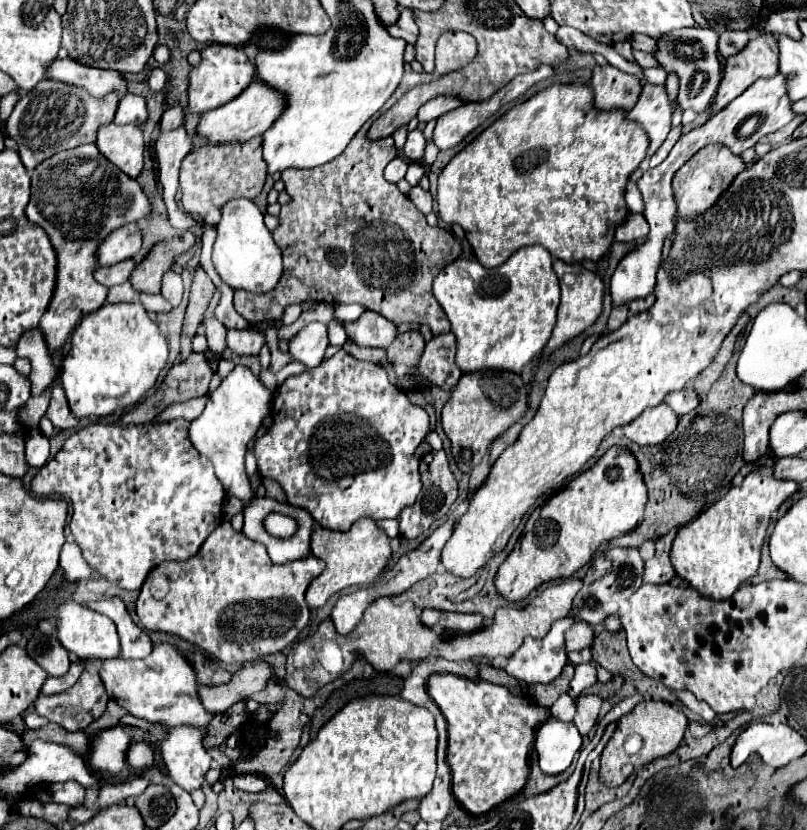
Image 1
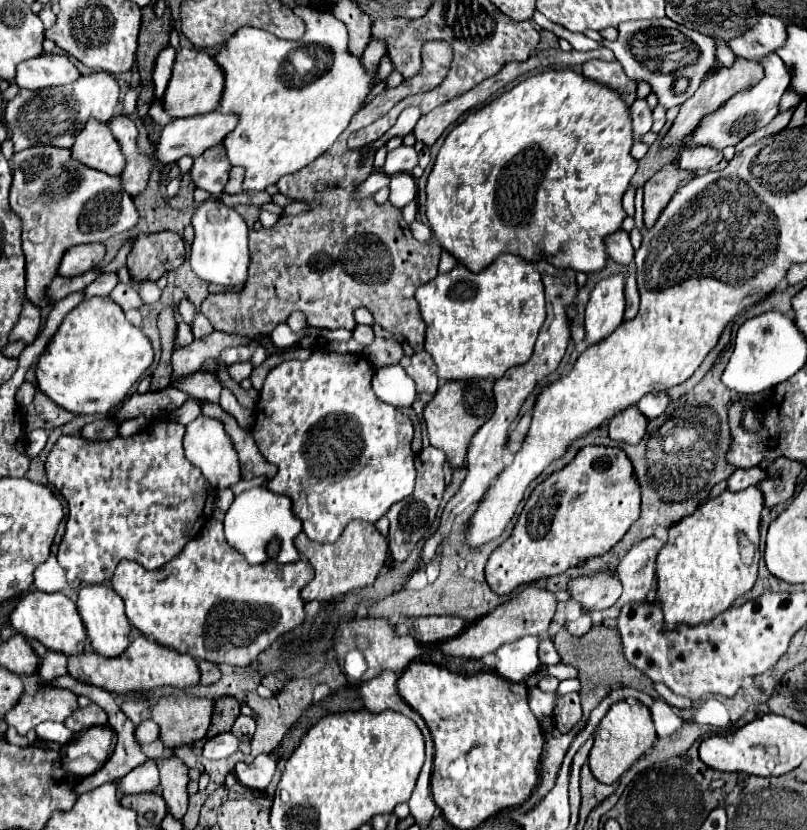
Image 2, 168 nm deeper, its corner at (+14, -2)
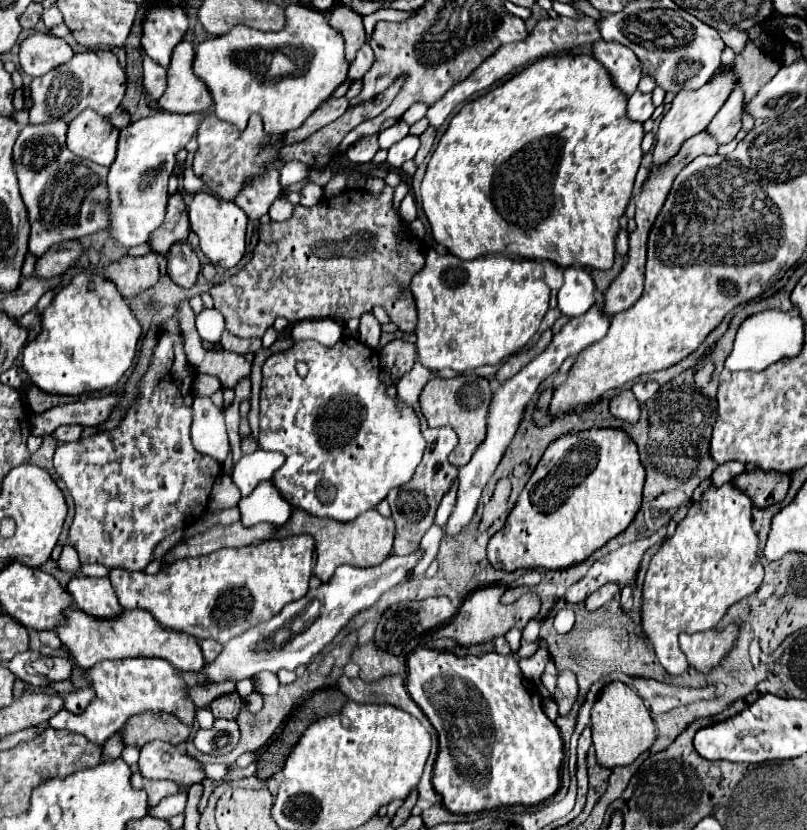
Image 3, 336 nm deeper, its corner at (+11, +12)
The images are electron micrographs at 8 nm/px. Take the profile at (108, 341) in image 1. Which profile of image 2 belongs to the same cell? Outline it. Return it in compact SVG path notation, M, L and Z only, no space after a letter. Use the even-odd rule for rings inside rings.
M99 296L81 302L63 318L37 362L37 386L71 414L107 414L127 398L131 386L139 382L151 362L153 346L149 338L125 318L111 298Z

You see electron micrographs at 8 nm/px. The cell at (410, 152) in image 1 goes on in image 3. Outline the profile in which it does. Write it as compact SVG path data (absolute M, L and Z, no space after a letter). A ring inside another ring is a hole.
M408 134L406 138L402 138L400 142L396 142L390 150L388 150L388 166L392 168L400 168L406 160L412 160L416 150L420 148L420 138Z

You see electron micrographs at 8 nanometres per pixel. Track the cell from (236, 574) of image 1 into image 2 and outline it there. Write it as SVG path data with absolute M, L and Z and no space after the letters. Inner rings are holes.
M211 518L201 534L193 538L185 550L161 566L161 570L145 570L143 566L137 566L137 562L121 562L115 570L115 576L111 580L113 590L123 598L125 602L125 614L129 622L141 630L147 638L157 640L159 644L165 644L167 648L173 648L181 654L189 654L195 660L209 660L217 666L231 664L231 666L249 666L263 650L267 650L277 638L291 632L305 620L303 612L303 600L299 596L301 588L313 578L313 566L307 560L297 560L291 564L277 564L277 562L265 562L251 566L233 550L223 536L223 524L215 518ZM235 624L243 624L243 634L227 634L235 628Z

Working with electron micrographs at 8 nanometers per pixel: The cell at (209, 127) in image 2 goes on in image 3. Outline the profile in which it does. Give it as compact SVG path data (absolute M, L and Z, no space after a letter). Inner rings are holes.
M164 110L150 118L142 118L120 130L116 160L108 172L108 228L110 240L120 248L128 250L148 242L150 232L154 232L166 214L168 200L168 178L174 166L174 154L182 150L188 140L196 134L200 124L198 114L178 116Z

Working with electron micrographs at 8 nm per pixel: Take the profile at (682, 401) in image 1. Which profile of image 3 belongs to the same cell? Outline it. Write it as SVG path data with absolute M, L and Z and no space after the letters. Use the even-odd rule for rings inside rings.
M640 380L640 382L636 382L634 386L632 386L632 392L634 392L634 396L638 398L638 402L640 404L644 404L648 398L652 398L656 392L658 392L658 382L654 382L654 380Z

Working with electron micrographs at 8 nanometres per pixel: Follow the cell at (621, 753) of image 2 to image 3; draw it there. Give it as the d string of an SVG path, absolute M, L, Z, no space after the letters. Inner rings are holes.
M610 682L604 686L600 696L596 698L596 704L592 706L590 728L596 758L606 768L632 764L656 740L656 726L650 716L650 710L644 706L642 698L636 696L636 692L622 682Z

